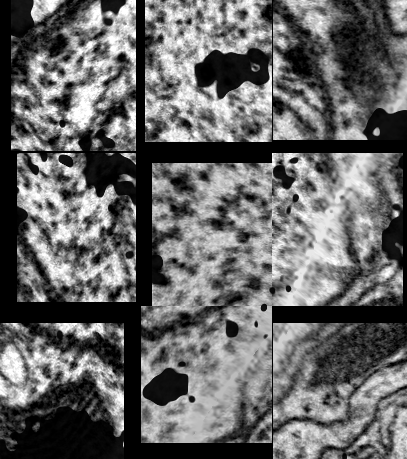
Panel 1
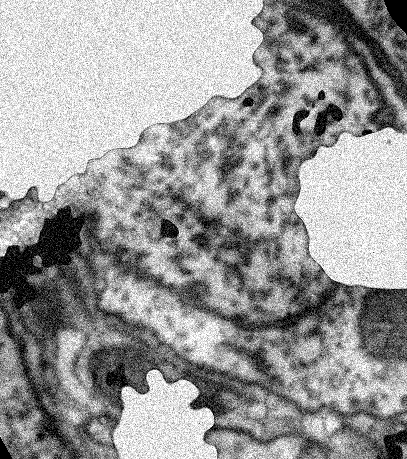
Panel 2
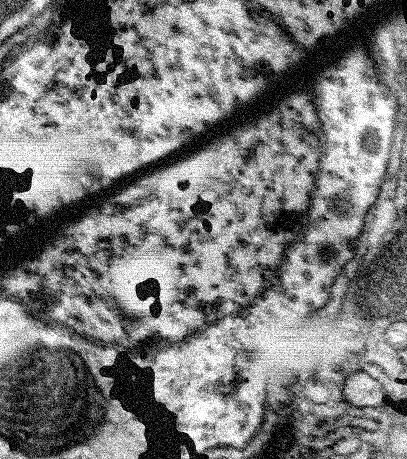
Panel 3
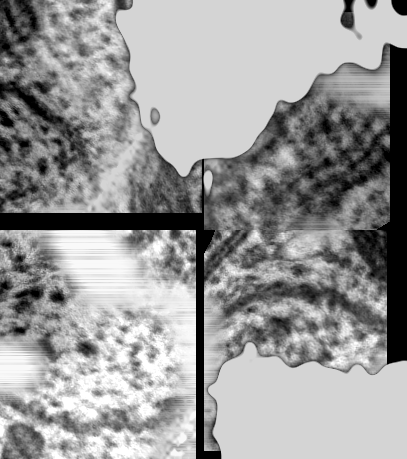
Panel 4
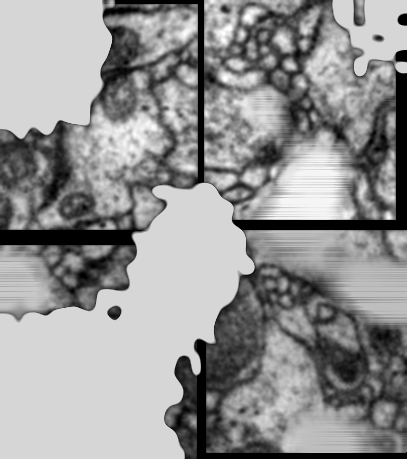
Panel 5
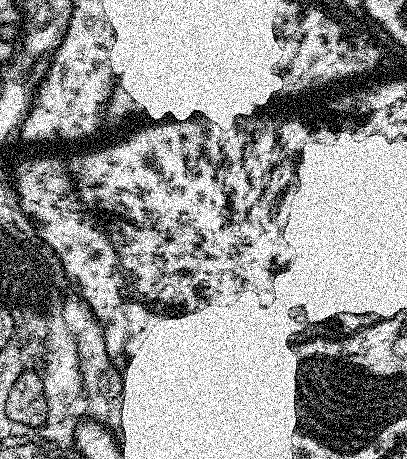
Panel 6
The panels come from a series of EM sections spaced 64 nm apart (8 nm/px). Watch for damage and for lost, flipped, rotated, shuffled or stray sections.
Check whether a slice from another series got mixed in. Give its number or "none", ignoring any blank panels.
5

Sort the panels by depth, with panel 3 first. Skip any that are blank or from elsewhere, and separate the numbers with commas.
3, 6, 1, 4, 2

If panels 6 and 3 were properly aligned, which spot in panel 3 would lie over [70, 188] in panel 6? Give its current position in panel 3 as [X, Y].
[313, 200]

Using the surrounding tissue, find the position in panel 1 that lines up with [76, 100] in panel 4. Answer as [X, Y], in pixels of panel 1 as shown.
[196, 347]

